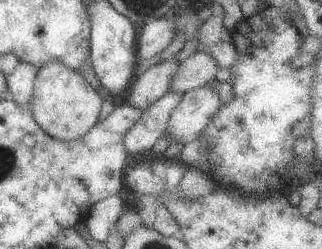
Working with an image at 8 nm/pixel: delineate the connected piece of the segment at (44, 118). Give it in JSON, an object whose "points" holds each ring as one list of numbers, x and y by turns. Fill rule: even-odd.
{"points":[[52,60,34,74,29,110,34,123,57,140,73,140,84,135,95,123,100,111,100,95,77,70]]}

